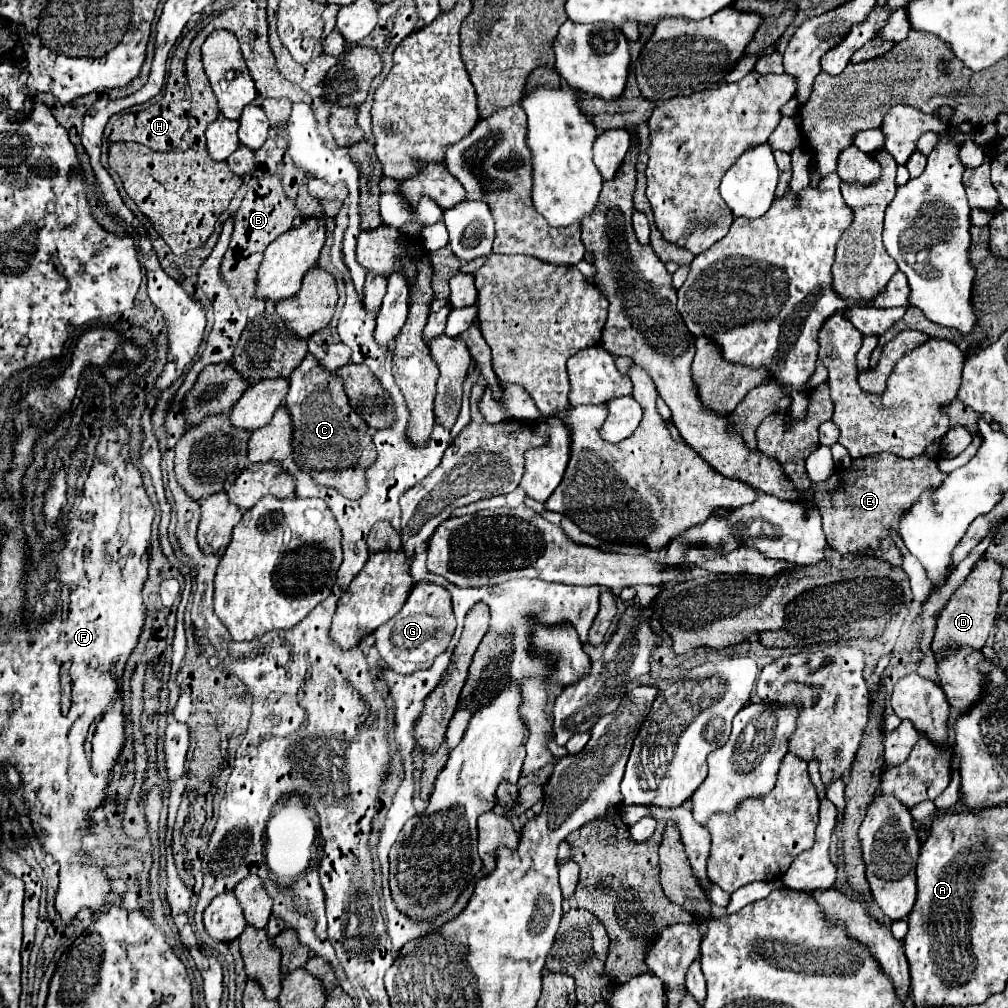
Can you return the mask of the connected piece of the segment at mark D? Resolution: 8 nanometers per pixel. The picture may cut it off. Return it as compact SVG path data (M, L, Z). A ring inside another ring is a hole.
M980 557L964 583L952 593L950 601L938 615L936 623L936 633L932 641L932 651L938 653L944 645L970 645L976 649L982 649L996 619L996 609L998 609L998 597L1000 597L1000 575L1002 575L1002 565L998 565L992 559Z

